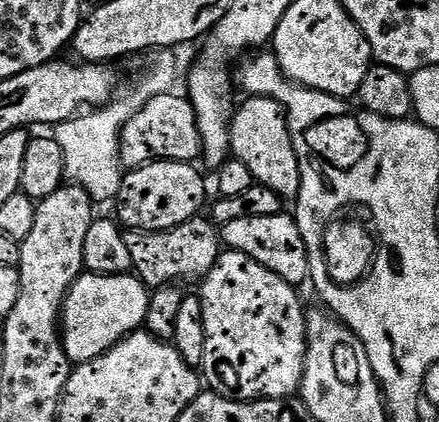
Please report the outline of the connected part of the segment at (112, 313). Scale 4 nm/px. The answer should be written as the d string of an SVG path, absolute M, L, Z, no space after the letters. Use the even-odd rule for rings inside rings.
M83 273L70 286L62 307L60 334L62 348L71 364L87 363L112 349L119 341L139 330L146 322L150 291L133 273L91 275Z

